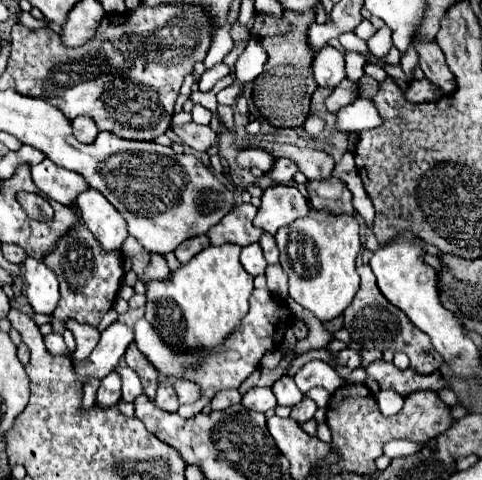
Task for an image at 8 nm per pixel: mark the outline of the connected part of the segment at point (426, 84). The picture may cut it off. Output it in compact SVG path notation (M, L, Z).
M421 79L409 85L409 89L405 91L405 97L413 103L421 103L421 101L437 101L439 97L443 97L443 93L429 79Z

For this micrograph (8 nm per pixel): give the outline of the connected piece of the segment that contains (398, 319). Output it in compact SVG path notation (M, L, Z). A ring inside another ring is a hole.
M361 265L361 267L357 267L357 271L359 271L359 277L361 277L361 287L359 287L353 303L343 311L345 327L349 329L351 339L357 341L357 343L363 343L367 349L381 349L381 351L391 349L391 351L407 353L409 359L411 359L411 369L415 369L423 375L439 369L441 363L443 363L443 357L433 349L429 337L425 333L421 333L421 329L417 329L401 309L393 307L381 295L371 267Z

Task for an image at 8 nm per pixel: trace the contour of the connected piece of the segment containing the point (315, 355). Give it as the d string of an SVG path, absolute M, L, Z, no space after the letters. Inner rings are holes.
M326 348L307 351L307 353L299 355L299 357L297 357L297 359L291 363L291 369L287 369L287 373L285 373L285 375L293 377L293 375L297 373L297 369L301 369L305 363L309 363L309 361L315 361L315 359L331 364L334 359L334 354L330 353Z

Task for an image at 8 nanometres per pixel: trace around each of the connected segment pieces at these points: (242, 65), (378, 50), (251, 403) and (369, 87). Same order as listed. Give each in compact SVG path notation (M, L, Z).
M251 37L245 51L239 55L235 63L235 77L249 83L261 75L265 63L267 63L267 51L261 47L259 39Z
M383 26L367 41L367 45L374 56L382 59L393 46L391 29Z
M253 387L243 395L241 405L245 405L245 409L267 413L269 409L275 409L277 401L275 395L271 393L271 387Z
M364 75L358 82L359 96L364 99L372 99L377 94L379 85L373 78Z

